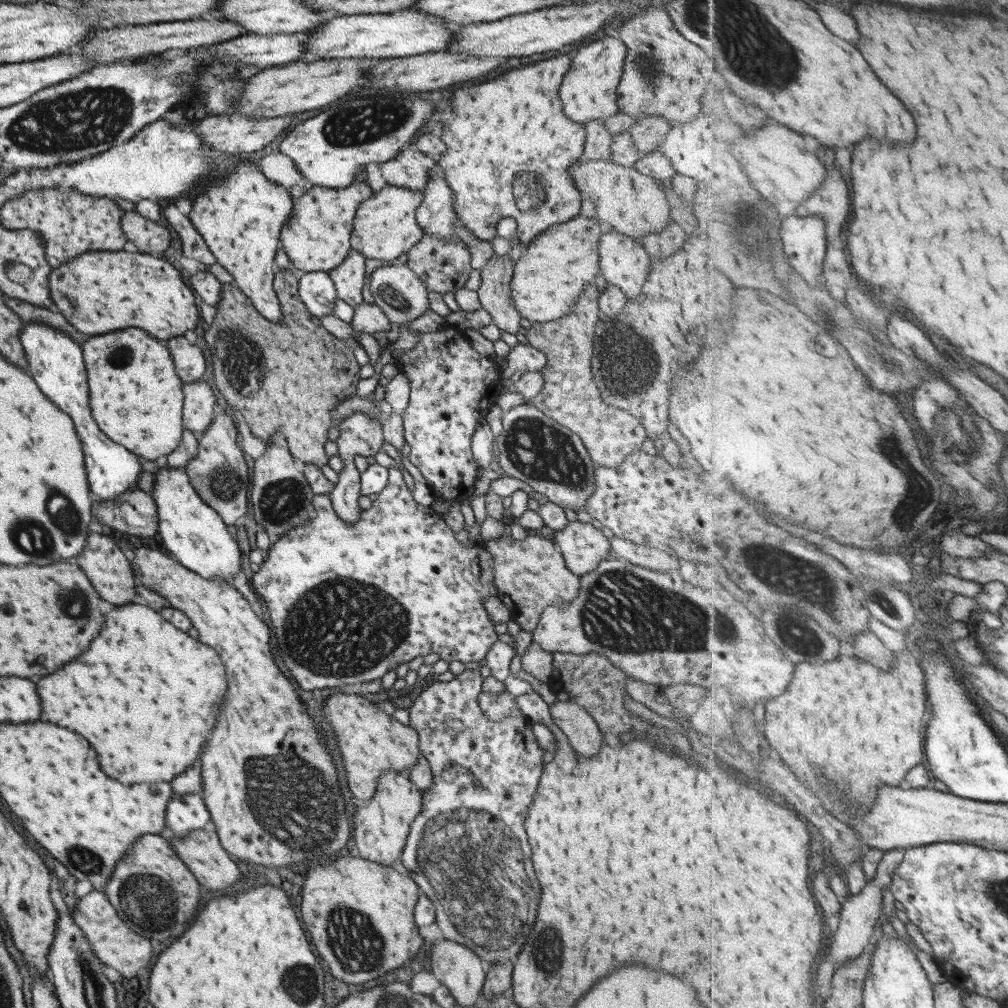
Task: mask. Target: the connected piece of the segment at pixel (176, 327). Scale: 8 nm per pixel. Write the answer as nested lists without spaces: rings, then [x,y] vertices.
[[[84,252],[72,258],[70,262],[58,266],[50,274],[50,298],[53,300],[54,309],[64,315],[64,318],[72,324],[78,332],[88,336],[106,334],[112,330],[120,328],[136,328],[146,330],[154,338],[174,338],[183,335],[186,330],[194,330],[198,326],[198,321],[202,320],[196,309],[196,294],[190,290],[180,272],[164,262],[158,260],[150,254],[130,254],[130,252]]]

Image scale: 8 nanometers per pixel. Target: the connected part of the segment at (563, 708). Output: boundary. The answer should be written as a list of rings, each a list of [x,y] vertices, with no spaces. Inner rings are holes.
[[[562,698],[549,706],[554,724],[566,734],[569,745],[584,756],[594,756],[604,743],[600,725],[590,716],[589,710],[578,702],[564,701]]]

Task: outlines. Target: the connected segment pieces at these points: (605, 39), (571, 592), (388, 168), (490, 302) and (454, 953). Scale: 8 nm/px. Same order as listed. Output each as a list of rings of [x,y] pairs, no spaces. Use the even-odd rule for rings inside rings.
[[[605,35],[586,46],[581,46],[571,54],[569,71],[560,86],[560,100],[564,106],[564,114],[570,121],[582,125],[585,125],[588,120],[601,120],[604,123],[616,112],[620,112],[616,88],[624,76],[626,53],[627,48],[620,39]]]
[[[506,534],[482,543],[494,559],[492,569],[494,569],[494,580],[498,590],[497,597],[510,609],[511,620],[516,622],[520,629],[533,631],[547,606],[563,605],[578,597],[581,589],[580,578],[568,570],[562,553],[558,552],[557,545],[550,540],[539,535],[528,535],[524,540],[514,540]]]
[[[404,148],[404,152],[398,152],[396,160],[380,163],[379,167],[391,185],[423,192],[436,162],[418,150]]]
[[[494,253],[485,267],[481,268],[481,284],[477,290],[481,308],[486,309],[493,318],[493,323],[500,328],[512,334],[523,332],[520,326],[521,314],[515,309],[511,296],[509,296],[509,286],[513,275],[512,261],[508,255],[498,255]]]
[[[446,938],[434,941],[430,949],[431,972],[445,988],[456,998],[455,1002],[460,1006],[473,1006],[480,1000],[481,990],[486,978],[486,966],[483,960],[472,949],[456,941]]]

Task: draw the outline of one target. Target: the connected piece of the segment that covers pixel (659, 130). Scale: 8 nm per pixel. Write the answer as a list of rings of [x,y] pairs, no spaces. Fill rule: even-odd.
[[[650,116],[650,118],[640,118],[632,126],[629,133],[632,136],[634,145],[640,154],[650,154],[654,152],[660,144],[662,138],[666,138],[666,132],[670,130],[668,122],[660,116]]]

